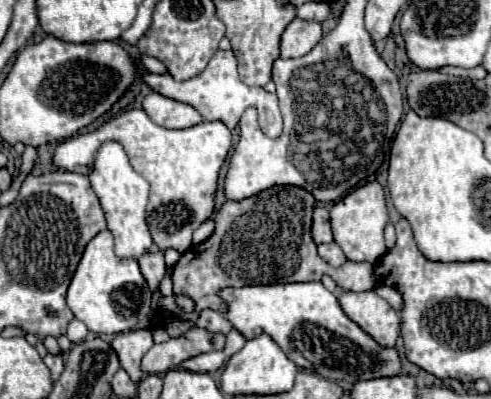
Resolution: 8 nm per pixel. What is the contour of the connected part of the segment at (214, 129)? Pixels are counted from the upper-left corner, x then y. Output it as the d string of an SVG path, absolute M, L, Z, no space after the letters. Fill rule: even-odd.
M131 109L103 123L91 133L83 133L59 143L53 153L53 165L65 171L89 175L93 171L97 149L101 147L101 143L107 141L121 143L131 167L151 185L147 223L155 245L163 251L189 251L189 247L193 245L193 231L213 213L217 175L231 149L231 131L221 121L203 121L195 127L179 131L165 129L153 123L143 109Z

